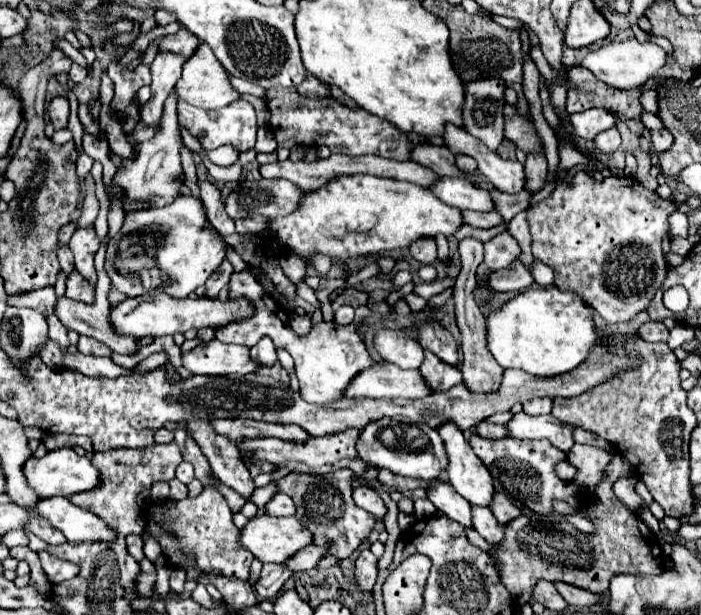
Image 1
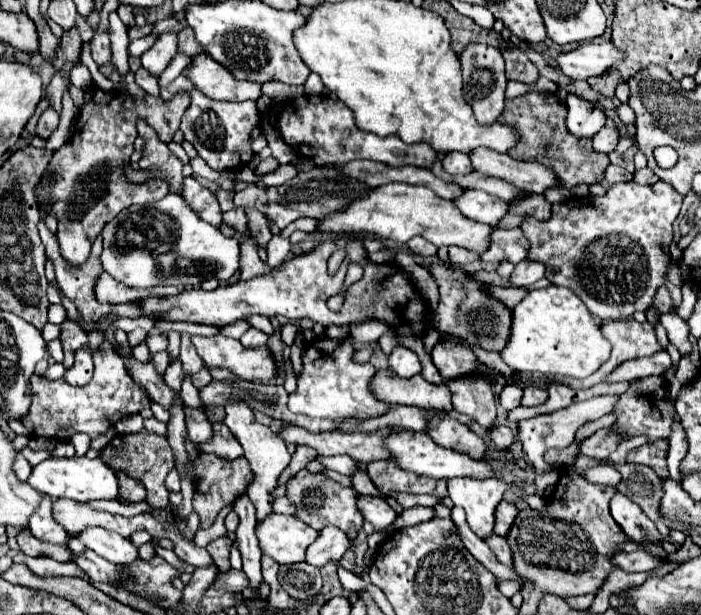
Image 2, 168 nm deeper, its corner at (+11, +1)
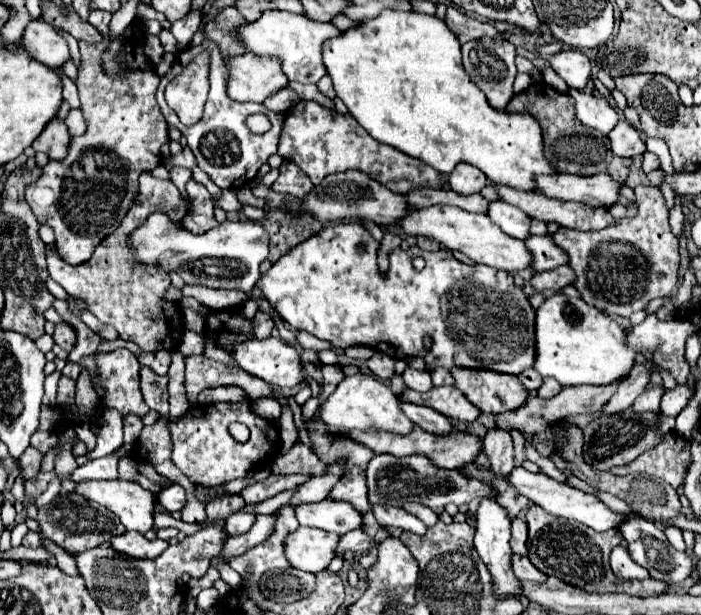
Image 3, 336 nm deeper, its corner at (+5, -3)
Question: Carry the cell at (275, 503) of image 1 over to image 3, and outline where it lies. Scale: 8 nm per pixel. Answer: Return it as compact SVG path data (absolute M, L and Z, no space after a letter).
M324 500L318 504L302 504L296 508L300 526L314 526L336 534L346 534L362 526L362 514L350 502Z

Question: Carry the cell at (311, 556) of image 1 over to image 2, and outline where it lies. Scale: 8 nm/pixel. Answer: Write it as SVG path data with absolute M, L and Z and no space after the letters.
M328 526L324 528L318 538L308 546L306 552L306 562L312 566L322 568L324 564L328 564L330 560L340 560L342 554L348 550L350 542L344 536L342 530L338 530L336 526Z

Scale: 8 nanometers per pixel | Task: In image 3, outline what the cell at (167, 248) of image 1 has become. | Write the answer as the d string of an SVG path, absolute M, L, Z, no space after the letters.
M154 212L146 222L130 236L134 256L144 264L158 264L166 272L174 270L186 284L200 284L208 288L238 288L250 292L260 278L260 264L268 258L270 234L260 222L238 220L218 224L206 234L190 234L186 228L178 228L166 214Z

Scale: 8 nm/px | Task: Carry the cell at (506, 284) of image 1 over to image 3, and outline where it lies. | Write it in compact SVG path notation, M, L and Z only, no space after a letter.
M560 266L560 268L554 268L554 270L548 270L548 272L538 272L532 282L530 282L538 292L558 292L562 290L564 286L570 286L574 284L574 270L570 270L570 266Z

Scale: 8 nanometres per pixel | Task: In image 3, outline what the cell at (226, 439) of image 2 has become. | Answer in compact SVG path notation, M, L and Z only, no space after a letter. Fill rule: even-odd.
M250 400L240 402L214 402L214 404L196 404L194 412L186 412L176 420L170 420L172 434L172 462L180 472L200 486L218 486L236 478L244 478L250 470L260 464L268 464L280 452L280 428L274 428L272 422L260 418L250 410ZM240 420L250 428L250 440L246 444L236 442L228 434L228 424Z

